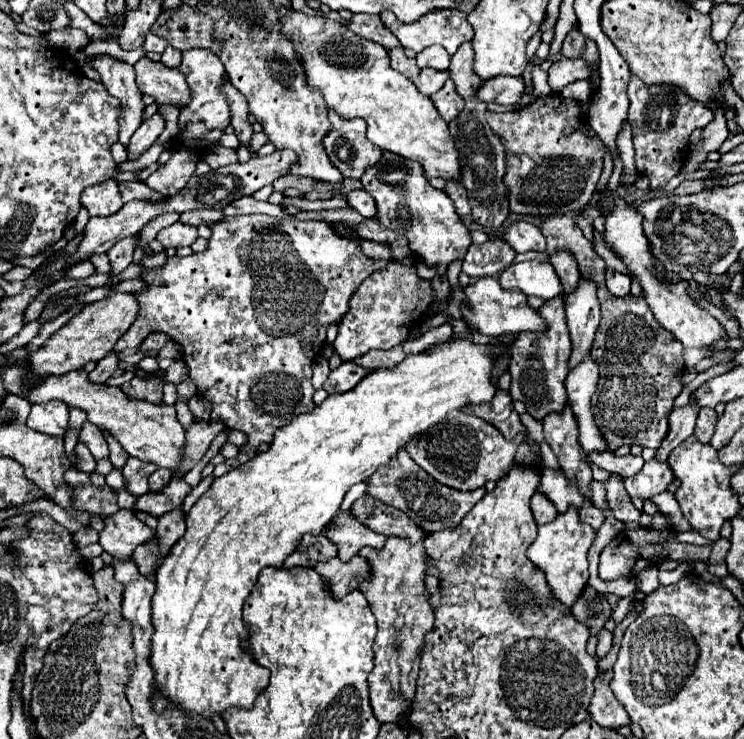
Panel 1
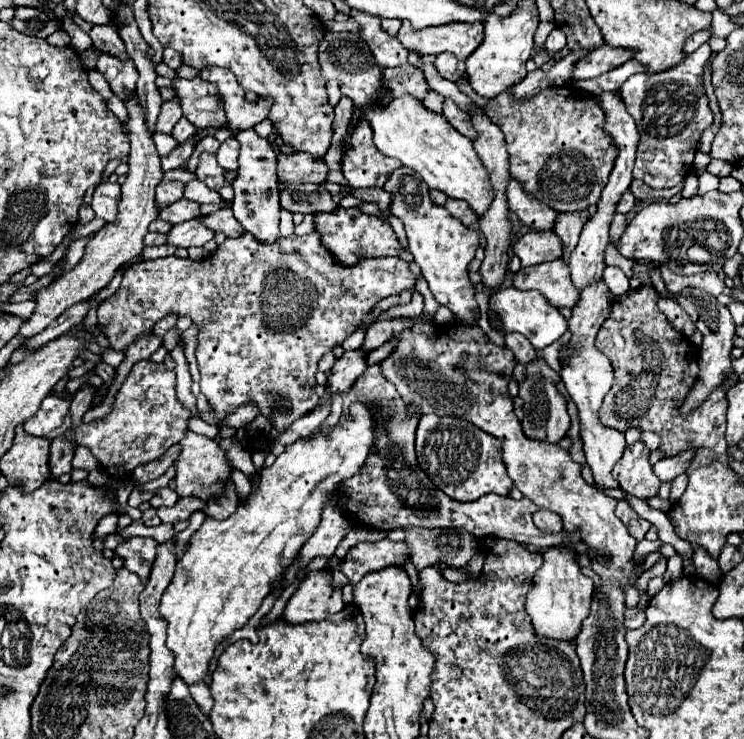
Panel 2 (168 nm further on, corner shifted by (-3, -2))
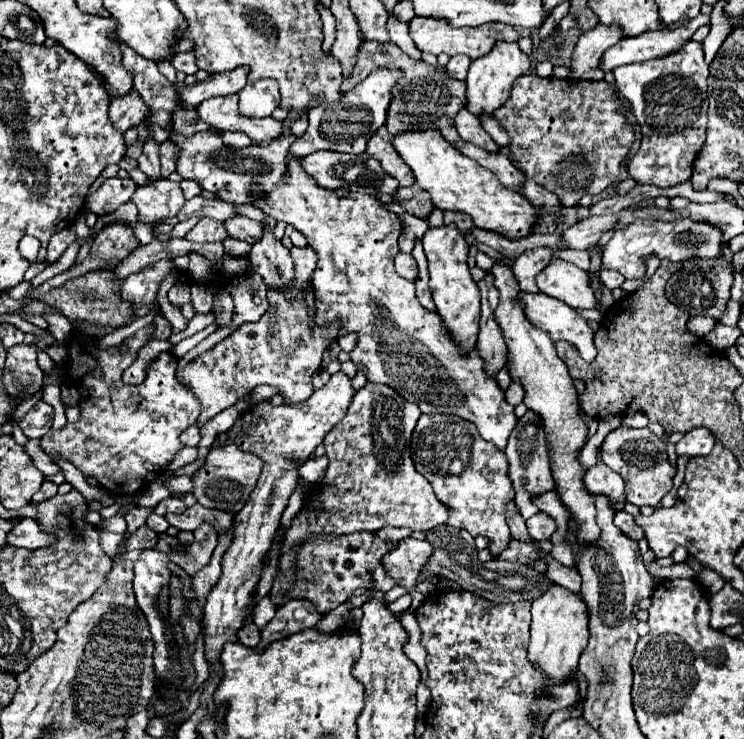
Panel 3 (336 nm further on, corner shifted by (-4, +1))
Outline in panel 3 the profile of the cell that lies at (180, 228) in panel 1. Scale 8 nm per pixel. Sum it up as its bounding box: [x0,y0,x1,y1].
[185,218,227,242]

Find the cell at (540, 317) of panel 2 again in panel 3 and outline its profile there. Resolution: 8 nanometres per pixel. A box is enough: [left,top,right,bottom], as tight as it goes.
[517,292,595,362]

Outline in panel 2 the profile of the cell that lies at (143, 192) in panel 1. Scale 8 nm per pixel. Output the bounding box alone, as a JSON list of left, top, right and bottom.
[158,199,204,225]

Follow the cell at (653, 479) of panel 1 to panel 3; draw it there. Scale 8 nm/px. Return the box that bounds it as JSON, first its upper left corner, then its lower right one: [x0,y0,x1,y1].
[675,428,715,458]

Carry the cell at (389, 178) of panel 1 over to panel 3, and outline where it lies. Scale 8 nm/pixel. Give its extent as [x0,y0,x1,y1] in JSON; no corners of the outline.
[423,224,481,352]

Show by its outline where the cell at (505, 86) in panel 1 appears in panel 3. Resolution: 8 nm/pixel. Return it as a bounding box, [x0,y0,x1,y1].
[569,26,623,80]

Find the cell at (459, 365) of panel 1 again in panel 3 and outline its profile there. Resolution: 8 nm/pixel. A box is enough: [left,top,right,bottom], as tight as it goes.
[505,382,524,406]

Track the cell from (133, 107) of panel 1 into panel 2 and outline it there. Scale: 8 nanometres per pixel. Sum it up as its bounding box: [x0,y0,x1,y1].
[20,97,162,347]

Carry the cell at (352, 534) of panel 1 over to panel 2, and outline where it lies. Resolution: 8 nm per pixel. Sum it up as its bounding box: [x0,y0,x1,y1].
[342,539,410,605]

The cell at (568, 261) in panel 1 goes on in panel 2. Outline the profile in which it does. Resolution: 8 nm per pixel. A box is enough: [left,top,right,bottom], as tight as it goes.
[554,213,588,261]

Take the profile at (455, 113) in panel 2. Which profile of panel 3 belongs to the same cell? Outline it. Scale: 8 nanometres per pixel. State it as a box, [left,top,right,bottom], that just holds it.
[455,108,499,152]

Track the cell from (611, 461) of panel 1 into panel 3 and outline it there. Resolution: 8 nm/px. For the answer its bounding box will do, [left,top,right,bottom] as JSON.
[601,426,675,506]

